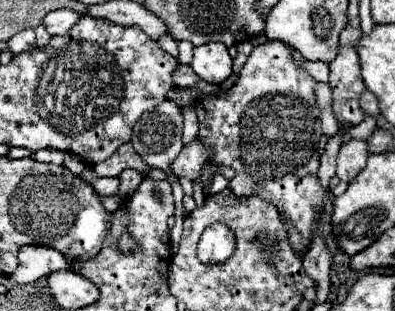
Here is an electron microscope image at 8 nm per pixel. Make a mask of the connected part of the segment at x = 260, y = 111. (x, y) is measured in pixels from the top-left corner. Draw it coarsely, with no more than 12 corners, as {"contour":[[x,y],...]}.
{"contour":[[281,41],[199,95],[229,189],[277,205],[303,255],[325,193],[315,81]]}

